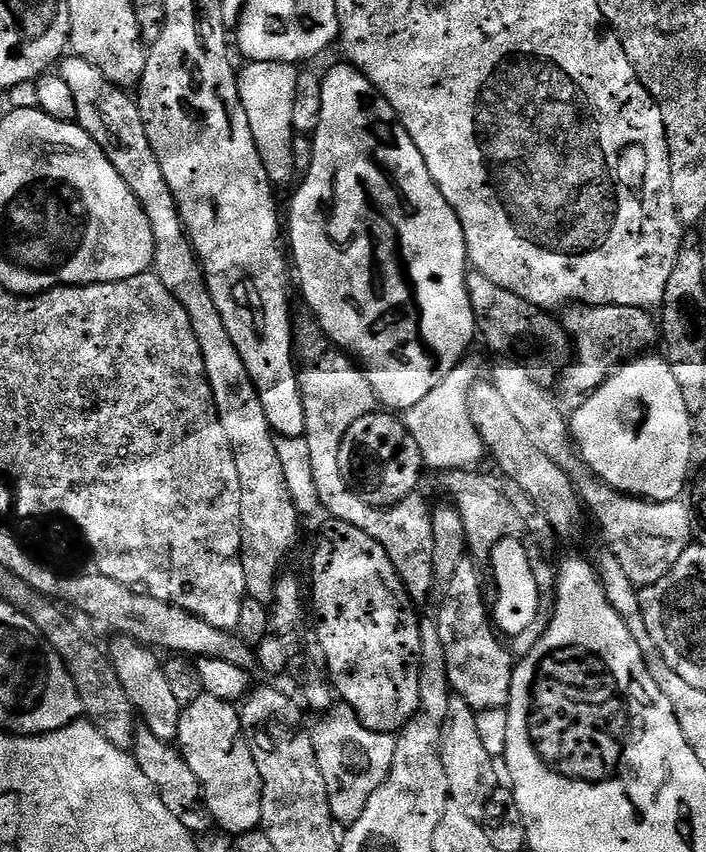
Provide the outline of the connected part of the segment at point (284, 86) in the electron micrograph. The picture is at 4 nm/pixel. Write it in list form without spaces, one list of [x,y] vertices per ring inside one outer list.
[[[248,62],[239,69],[236,81],[238,94],[242,98],[242,110],[246,110],[246,119],[250,121],[250,134],[254,134],[254,146],[262,158],[262,166],[266,166],[266,174],[272,179],[273,185],[288,184],[296,172],[296,148],[292,145],[294,133],[294,94],[298,90],[300,72],[297,65],[282,62]]]

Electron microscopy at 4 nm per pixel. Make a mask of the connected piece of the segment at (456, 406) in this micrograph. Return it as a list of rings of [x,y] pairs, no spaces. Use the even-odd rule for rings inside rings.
[[[473,354],[467,355],[464,360],[460,362],[458,367],[455,367],[454,370],[450,372],[438,384],[438,386],[434,387],[433,390],[430,390],[430,393],[426,394],[426,398],[422,398],[422,402],[418,402],[418,406],[414,406],[410,409],[410,411],[406,414],[406,423],[408,425],[408,432],[410,435],[414,438],[414,442],[418,442],[418,450],[422,450],[422,458],[425,462],[425,467],[427,469],[434,470],[442,470],[442,472],[449,472],[449,471],[456,471],[456,472],[468,472],[468,471],[475,471],[476,469],[479,469],[480,465],[483,463],[483,460],[486,456],[486,449],[484,446],[484,443],[481,440],[481,436],[477,432],[477,428],[473,424],[473,419],[470,418],[470,412],[469,412],[469,392],[472,389],[473,385],[477,383],[483,376],[481,376],[483,370],[485,373],[486,370],[486,364],[484,368],[484,362],[483,360],[478,356],[472,356]]]

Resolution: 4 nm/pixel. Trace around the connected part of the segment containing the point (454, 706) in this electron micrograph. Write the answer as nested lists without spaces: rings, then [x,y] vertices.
[[[453,695],[450,710],[446,710],[448,723],[444,726],[444,733],[440,739],[440,753],[442,754],[442,770],[446,770],[446,782],[451,803],[457,804],[470,818],[480,819],[482,810],[486,806],[486,798],[498,787],[496,780],[497,761],[482,746],[476,713],[473,712],[461,696]]]

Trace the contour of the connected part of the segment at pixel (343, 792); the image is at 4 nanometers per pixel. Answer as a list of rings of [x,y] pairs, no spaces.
[[[340,702],[328,709],[319,717],[320,720],[310,728],[314,754],[318,758],[318,770],[322,770],[322,782],[326,782],[326,794],[330,802],[332,819],[337,825],[347,826],[358,822],[358,814],[366,810],[366,802],[370,802],[370,794],[386,782],[390,770],[394,766],[394,750],[396,736],[391,732],[375,732],[366,727],[356,716],[356,711]]]

